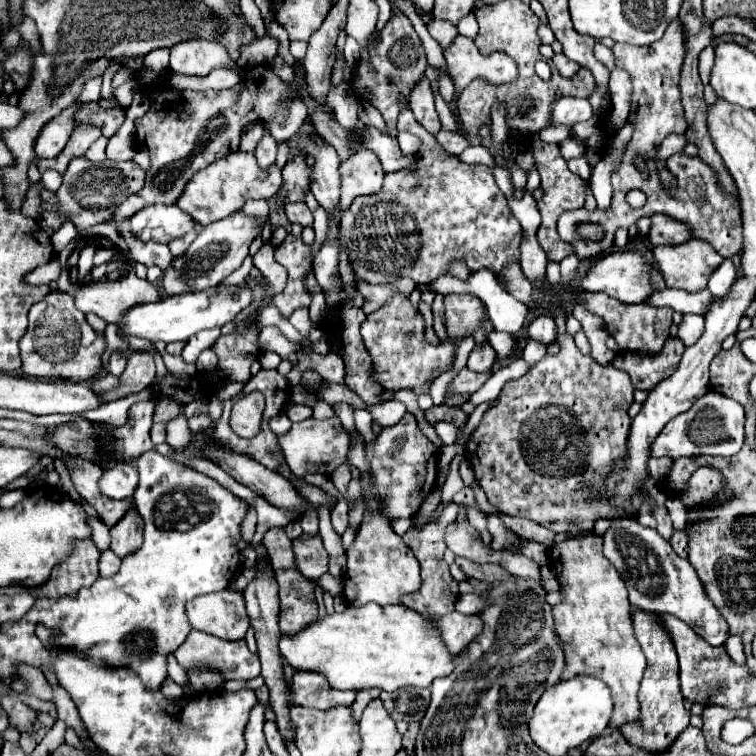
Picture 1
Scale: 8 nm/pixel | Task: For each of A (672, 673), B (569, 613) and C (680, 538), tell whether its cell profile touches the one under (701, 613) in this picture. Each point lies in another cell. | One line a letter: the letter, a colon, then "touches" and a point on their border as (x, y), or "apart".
A: touches (646, 610)
B: touches (618, 572)
C: touches (675, 552)

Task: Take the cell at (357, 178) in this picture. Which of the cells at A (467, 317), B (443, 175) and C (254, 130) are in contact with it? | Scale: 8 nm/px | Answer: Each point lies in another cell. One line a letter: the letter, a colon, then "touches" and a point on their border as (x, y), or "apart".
A: apart
B: touches (365, 195)
C: apart

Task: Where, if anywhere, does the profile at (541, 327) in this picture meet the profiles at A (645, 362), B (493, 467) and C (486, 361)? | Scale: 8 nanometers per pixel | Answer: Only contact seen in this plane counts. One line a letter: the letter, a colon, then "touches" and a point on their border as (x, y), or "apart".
A: apart
B: touches (555, 325)
C: apart

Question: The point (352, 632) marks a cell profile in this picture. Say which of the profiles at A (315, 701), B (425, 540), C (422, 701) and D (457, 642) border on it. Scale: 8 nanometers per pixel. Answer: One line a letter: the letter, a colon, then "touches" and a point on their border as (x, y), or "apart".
A: touches (327, 679)
B: touches (417, 611)
C: touches (392, 691)
D: touches (443, 639)

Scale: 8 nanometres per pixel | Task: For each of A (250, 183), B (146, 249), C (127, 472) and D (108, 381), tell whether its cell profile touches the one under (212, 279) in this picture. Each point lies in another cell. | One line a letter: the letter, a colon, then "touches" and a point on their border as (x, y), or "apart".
A: touches (220, 219)
B: touches (171, 265)
C: apart
D: apart

